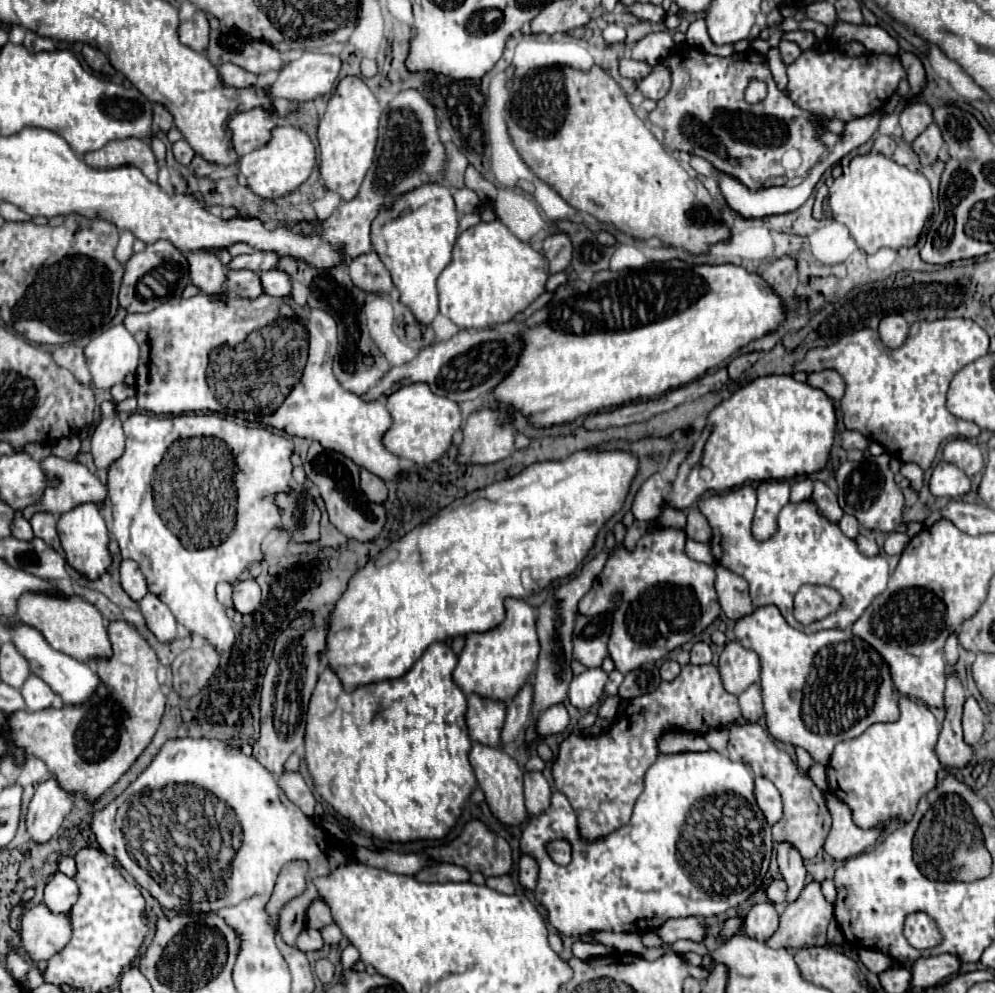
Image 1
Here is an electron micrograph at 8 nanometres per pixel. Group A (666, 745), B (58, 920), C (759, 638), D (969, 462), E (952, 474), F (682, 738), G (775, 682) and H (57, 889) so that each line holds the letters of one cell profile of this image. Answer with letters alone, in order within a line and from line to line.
A F
B
C G
D
E
H

